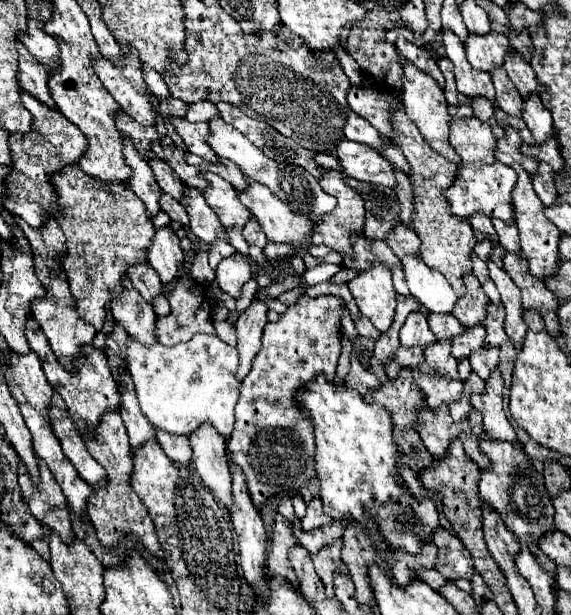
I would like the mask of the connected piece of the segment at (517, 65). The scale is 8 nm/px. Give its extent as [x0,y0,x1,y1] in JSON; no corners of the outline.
[503,50,539,96]

